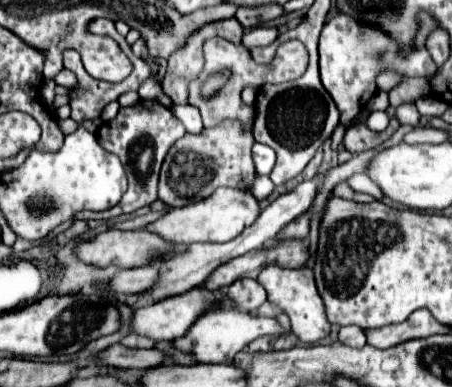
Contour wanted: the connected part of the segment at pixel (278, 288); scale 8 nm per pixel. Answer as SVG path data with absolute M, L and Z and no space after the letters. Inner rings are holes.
M271 264L271 266L265 266L261 270L261 276L257 276L257 280L261 282L261 286L267 290L267 300L271 304L277 304L291 320L291 328L293 328L293 334L305 342L305 344L311 344L311 342L317 342L321 338L325 338L331 330L331 324L327 322L325 318L325 308L323 308L323 300L315 288L315 280L313 280L313 272L303 266L303 268L293 268L293 270L287 270L287 268L277 268L277 264Z

